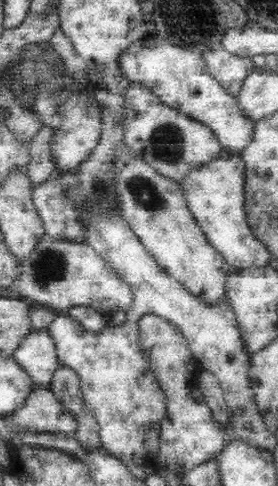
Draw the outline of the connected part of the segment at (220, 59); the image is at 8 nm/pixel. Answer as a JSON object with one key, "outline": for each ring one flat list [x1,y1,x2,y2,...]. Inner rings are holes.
{"outline":[[225,48,204,52,203,57,210,74,232,94,238,92,246,75,257,71,251,57,238,56]]}

